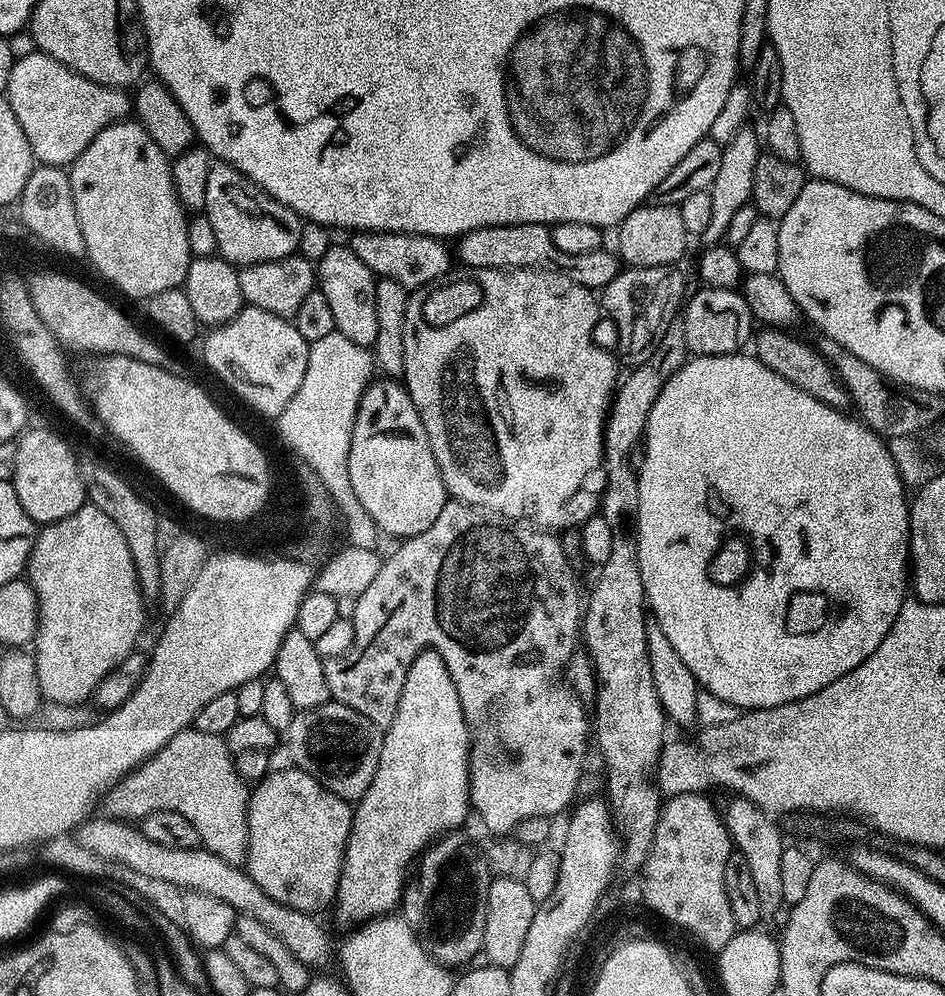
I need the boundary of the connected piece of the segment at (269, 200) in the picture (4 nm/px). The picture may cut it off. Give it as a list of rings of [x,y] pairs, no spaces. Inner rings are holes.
[[[216,160],[210,166],[210,178],[206,178],[206,206],[203,215],[210,218],[217,253],[233,266],[274,262],[287,256],[297,255],[299,235],[302,234],[303,228],[300,215],[294,210],[290,210],[290,206],[286,206],[275,200],[270,194],[266,194],[250,178],[246,178],[246,174],[242,174],[225,160]]]

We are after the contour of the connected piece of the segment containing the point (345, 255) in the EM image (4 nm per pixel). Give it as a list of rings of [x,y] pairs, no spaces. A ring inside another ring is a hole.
[[[332,246],[318,261],[316,279],[318,290],[326,294],[330,310],[334,314],[336,331],[350,338],[350,342],[371,349],[378,338],[378,313],[374,306],[374,290],[378,278],[370,270],[370,266],[358,259],[358,254],[354,254],[351,246]]]

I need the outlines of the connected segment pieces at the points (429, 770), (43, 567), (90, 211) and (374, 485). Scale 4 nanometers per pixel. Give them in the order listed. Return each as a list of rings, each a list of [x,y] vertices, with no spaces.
[[[426,648],[409,659],[406,682],[402,682],[402,698],[398,698],[398,710],[383,733],[382,758],[378,758],[374,782],[370,782],[366,794],[362,794],[354,804],[350,838],[334,901],[334,909],[341,922],[351,926],[389,915],[395,909],[392,907],[401,903],[410,869],[418,854],[441,836],[457,831],[460,823],[470,815],[470,726],[464,717],[454,678],[450,678],[450,670],[446,670],[442,654],[433,648]]]
[[[84,503],[74,514],[53,524],[45,524],[36,533],[36,541],[28,559],[26,579],[32,584],[39,604],[39,624],[34,639],[34,657],[40,695],[52,704],[80,704],[93,695],[104,676],[110,674],[137,647],[140,623],[144,620],[144,604],[136,582],[134,558],[122,538],[122,530],[114,526],[98,506]]]
[[[125,118],[117,121],[115,124],[106,126],[97,134],[93,141],[90,142],[90,146],[86,146],[86,150],[82,150],[80,157],[72,161],[68,177],[70,178],[70,186],[74,194],[74,210],[78,210],[78,226],[82,226],[82,238],[84,239],[84,250],[87,259],[92,259],[93,266],[96,267],[118,291],[125,292],[126,295],[133,296],[134,299],[144,302],[154,294],[162,294],[162,290],[170,290],[171,288],[178,288],[183,285],[190,262],[194,259],[190,246],[186,242],[186,230],[188,229],[189,217],[180,205],[180,199],[174,190],[172,166],[169,157],[154,144],[154,139],[150,138],[150,135],[143,129],[140,123],[137,123],[135,119]]]
[[[373,379],[362,394],[352,431],[348,465],[350,486],[354,486],[354,494],[358,494],[358,502],[366,506],[366,514],[370,514],[370,518],[374,518],[381,533],[389,537],[407,538],[430,530],[430,526],[434,526],[434,518],[442,514],[445,504],[450,499],[442,482],[442,474],[438,470],[438,462],[430,450],[430,442],[426,438],[422,418],[418,418],[418,410],[407,388],[395,379]]]

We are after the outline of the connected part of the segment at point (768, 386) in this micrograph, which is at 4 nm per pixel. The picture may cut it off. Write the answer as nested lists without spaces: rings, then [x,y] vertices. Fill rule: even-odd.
[[[737,354],[735,356],[696,356],[695,358],[689,359],[688,363],[682,365],[682,367],[668,379],[666,386],[662,386],[662,390],[654,402],[654,410],[650,410],[650,418],[648,419],[648,425],[644,431],[644,438],[642,441],[644,461],[642,461],[641,464],[639,461],[638,475],[636,478],[636,481],[638,482],[636,541],[638,542],[638,566],[642,570],[644,598],[647,607],[650,609],[651,619],[658,622],[663,633],[666,634],[671,645],[674,646],[675,653],[682,658],[682,661],[686,662],[687,669],[690,670],[697,680],[699,687],[705,692],[722,698],[722,702],[730,702],[742,710],[773,708],[774,706],[782,706],[786,702],[798,702],[810,694],[818,694],[818,690],[830,686],[830,682],[838,682],[838,678],[842,678],[842,674],[850,674],[850,670],[854,670],[859,664],[866,662],[866,658],[870,658],[870,654],[874,654],[874,650],[878,650],[882,638],[886,638],[890,626],[894,626],[894,622],[898,618],[898,610],[902,610],[904,601],[909,595],[909,493],[906,491],[902,478],[894,466],[894,458],[890,458],[890,450],[888,449],[885,437],[879,436],[877,432],[873,432],[863,420],[857,418],[855,415],[852,415],[852,417],[847,416],[848,414],[847,411],[839,408],[831,408],[826,402],[822,402],[818,398],[806,394],[806,390],[798,390],[798,386],[786,382],[786,378],[782,378],[782,374],[774,374],[774,370],[767,368],[764,363],[757,360],[755,355],[752,354]]]

